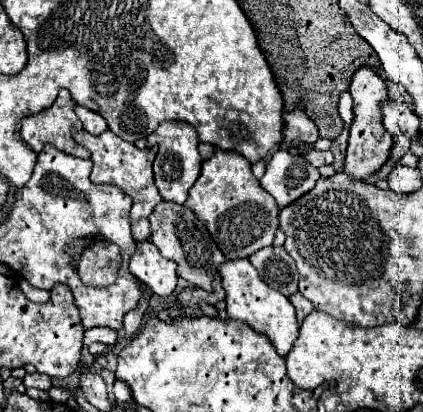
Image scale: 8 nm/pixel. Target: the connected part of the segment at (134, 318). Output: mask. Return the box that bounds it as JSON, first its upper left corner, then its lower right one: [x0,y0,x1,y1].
[124,295,152,335]

